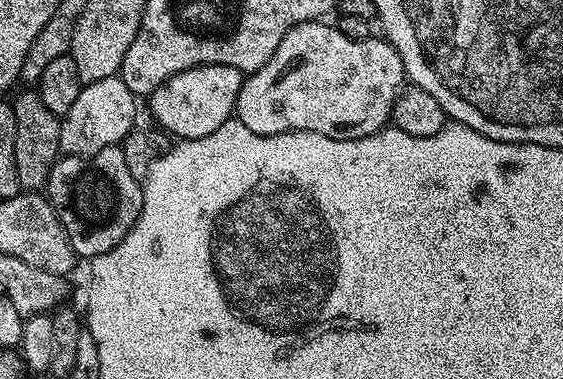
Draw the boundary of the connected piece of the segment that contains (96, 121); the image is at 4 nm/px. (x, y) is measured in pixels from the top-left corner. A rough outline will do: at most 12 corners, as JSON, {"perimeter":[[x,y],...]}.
{"perimeter":[[120,74],[82,86],[60,116],[65,155],[125,142],[138,100]]}

